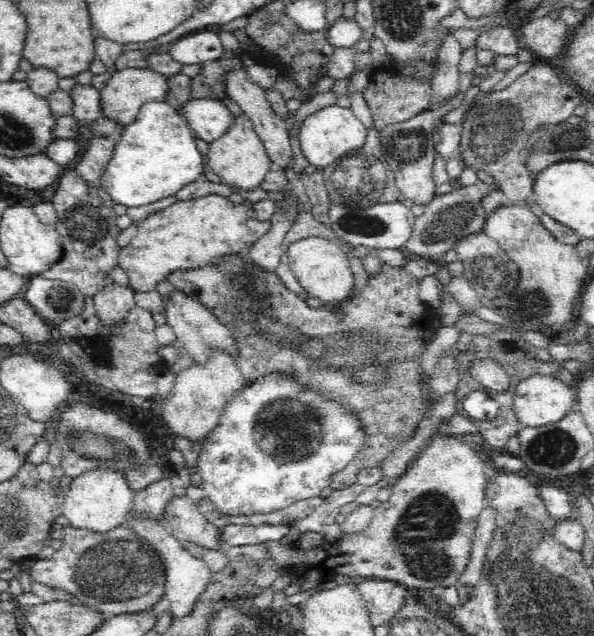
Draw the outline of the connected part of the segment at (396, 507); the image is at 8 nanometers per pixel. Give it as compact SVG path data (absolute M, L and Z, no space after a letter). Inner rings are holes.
M438 434L438 437L434 437L420 455L418 455L418 459L412 463L407 472L393 481L392 485L390 485L391 495L389 496L388 501L382 502L379 508L375 509L373 519L368 527L360 531L360 533L356 533L356 535L342 533L342 535L338 537L338 541L336 541L336 543L326 541L326 543L321 546L304 550L304 557L306 557L304 561L296 563L288 568L278 566L277 572L279 575L284 575L284 573L286 573L286 575L288 575L291 579L290 583L292 585L299 585L301 591L310 591L310 589L316 589L316 591L318 591L318 589L320 589L320 587L324 587L328 581L334 581L334 577L336 577L336 575L348 575L348 577L352 578L367 577L368 579L393 581L403 585L406 589L412 587L417 589L432 589L436 586L443 588L454 586L458 577L460 577L460 574L464 571L464 568L468 565L469 559L471 558L471 539L477 529L478 517L488 505L487 499L484 498L484 490L486 489L488 482L485 469L486 461L482 459L482 455L480 455L480 448L477 448L472 443L472 440L465 441L465 437L441 437L441 435Z

